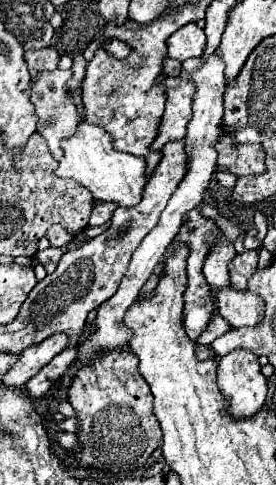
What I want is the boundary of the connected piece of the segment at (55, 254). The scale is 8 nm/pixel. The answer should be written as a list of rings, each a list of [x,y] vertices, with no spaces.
[[[51,246],[51,248],[43,250],[43,252],[37,252],[35,258],[37,258],[39,264],[45,264],[45,262],[59,262],[59,260],[61,260],[61,250]]]

